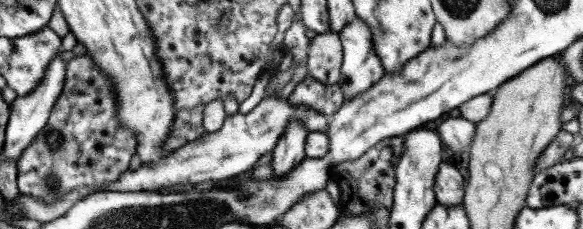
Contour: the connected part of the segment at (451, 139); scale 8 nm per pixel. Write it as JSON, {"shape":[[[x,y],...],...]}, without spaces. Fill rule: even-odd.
{"shape":[[[458,115],[443,120],[435,131],[442,144],[446,145],[457,158],[462,151],[469,149],[475,134],[475,124]]]}

